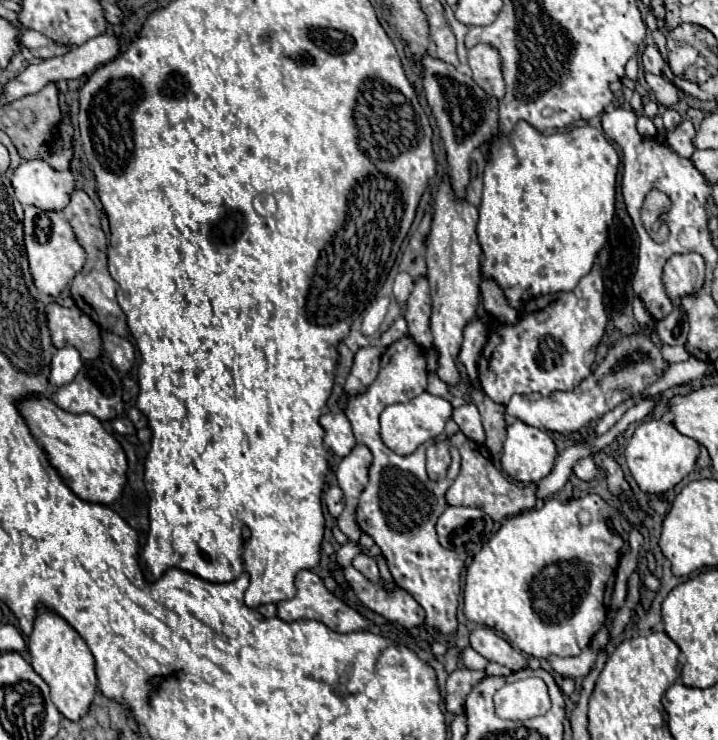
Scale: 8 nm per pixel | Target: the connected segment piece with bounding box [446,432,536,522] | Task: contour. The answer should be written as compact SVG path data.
M462 432L452 434L448 444L456 446L460 450L460 456L462 456L460 474L456 476L456 480L452 482L452 486L446 492L446 502L450 506L474 506L474 508L480 508L496 522L502 522L502 520L506 520L510 516L516 516L516 514L520 514L524 510L534 508L534 504L536 504L534 486L532 484L530 486L518 486L514 482L508 482L496 470L496 466L492 464L488 452L486 452L486 456L482 454L482 450L486 450L482 444L466 438Z

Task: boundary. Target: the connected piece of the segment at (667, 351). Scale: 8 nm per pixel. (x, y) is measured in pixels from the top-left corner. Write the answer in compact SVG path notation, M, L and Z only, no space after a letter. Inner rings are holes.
M652 332L651 340L661 350L663 357L670 364L686 361L690 357L684 346L673 347L663 344L655 332Z

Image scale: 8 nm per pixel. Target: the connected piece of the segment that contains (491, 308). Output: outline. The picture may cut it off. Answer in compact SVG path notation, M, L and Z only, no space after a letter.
M482 280L480 292L482 292L484 308L486 308L488 314L496 316L504 324L516 324L518 322L518 318L520 318L518 310L514 310L514 308L508 306L508 302L504 300L500 288L492 280Z

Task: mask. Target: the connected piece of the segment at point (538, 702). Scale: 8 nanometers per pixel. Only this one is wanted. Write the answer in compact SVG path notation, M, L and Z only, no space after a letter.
M540 678L516 680L494 694L494 708L500 718L508 720L542 716L550 708L548 688Z

